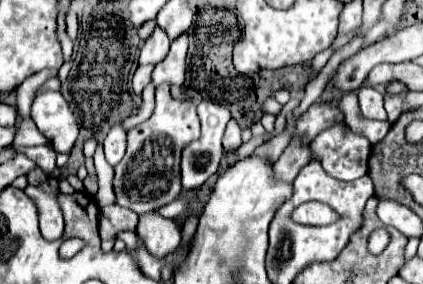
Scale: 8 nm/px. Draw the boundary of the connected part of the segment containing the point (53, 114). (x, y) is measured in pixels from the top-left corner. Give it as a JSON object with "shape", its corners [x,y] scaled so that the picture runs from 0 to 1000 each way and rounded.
{"shape":[[[97,313],[73,370],[73,419],[130,532],[163,532],[182,489],[187,433],[139,320]]]}

